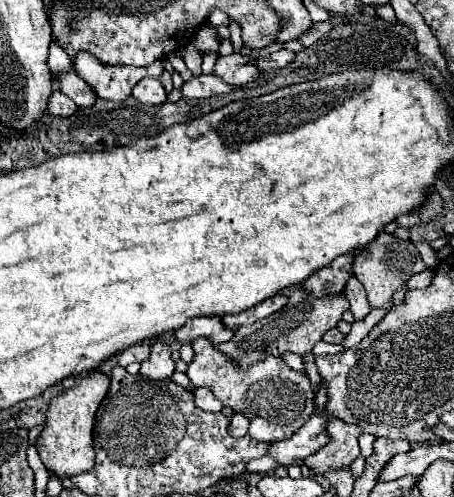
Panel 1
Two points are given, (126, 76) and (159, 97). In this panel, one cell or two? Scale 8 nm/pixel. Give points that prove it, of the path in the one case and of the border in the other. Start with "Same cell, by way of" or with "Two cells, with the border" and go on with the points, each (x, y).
Two cells, with the border (131, 96), (132, 89), (136, 86), (136, 83), (139, 83), (142, 79), (144, 79), (144, 77), (150, 76), (154, 77), (155, 80), (159, 80)

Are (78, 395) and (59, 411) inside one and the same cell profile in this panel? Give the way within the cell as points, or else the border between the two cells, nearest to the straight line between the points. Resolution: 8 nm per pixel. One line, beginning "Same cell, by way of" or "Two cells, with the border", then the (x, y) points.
Same cell, by way of (71, 407)

